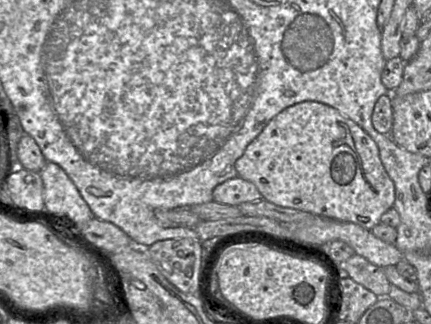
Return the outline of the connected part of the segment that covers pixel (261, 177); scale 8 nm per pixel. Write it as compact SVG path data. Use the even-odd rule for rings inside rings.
M316 101L300 102L278 113L247 146L235 168L238 177L253 183L270 203L351 222L367 230L381 223L382 214L394 205L394 183L380 160L377 144L354 121Z

